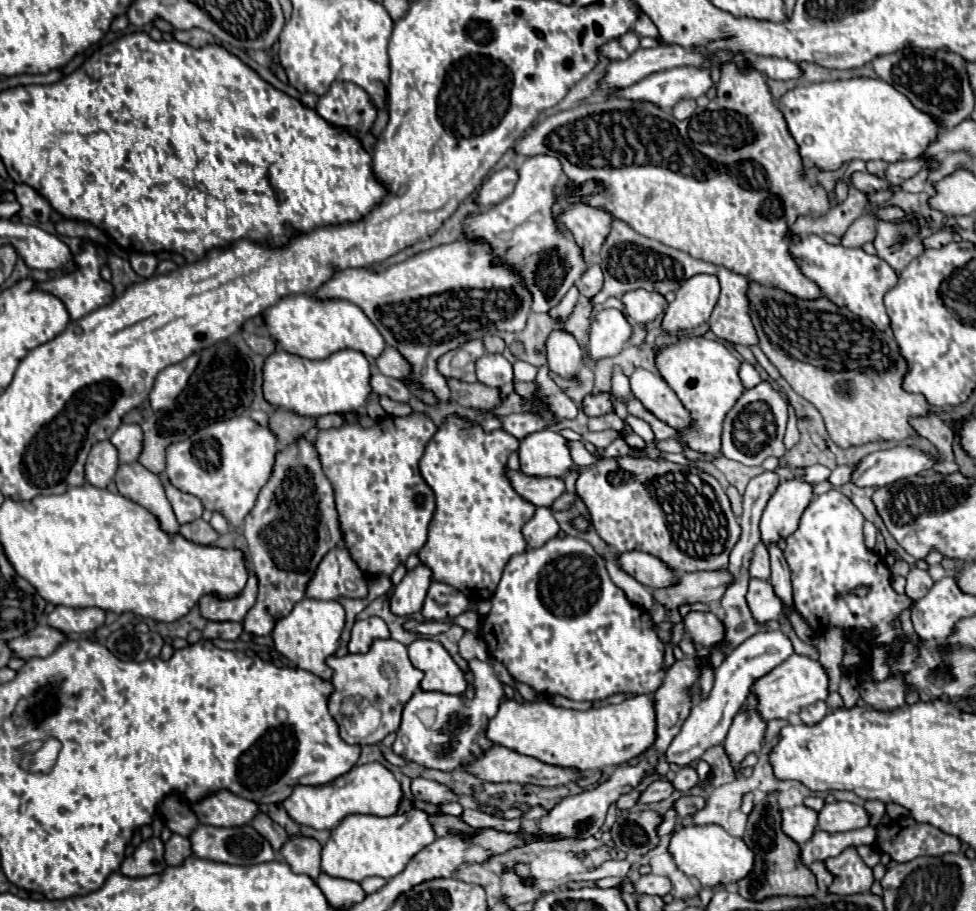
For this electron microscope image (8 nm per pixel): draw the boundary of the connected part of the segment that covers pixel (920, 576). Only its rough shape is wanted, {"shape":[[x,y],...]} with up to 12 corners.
{"shape":[[910,569],[906,595],[918,601],[934,581],[924,569]]}

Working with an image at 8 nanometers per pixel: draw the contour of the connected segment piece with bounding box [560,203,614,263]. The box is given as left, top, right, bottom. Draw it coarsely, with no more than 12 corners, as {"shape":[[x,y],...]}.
{"shape":[[584,203],[566,207],[568,227],[586,263],[592,261],[614,217]]}

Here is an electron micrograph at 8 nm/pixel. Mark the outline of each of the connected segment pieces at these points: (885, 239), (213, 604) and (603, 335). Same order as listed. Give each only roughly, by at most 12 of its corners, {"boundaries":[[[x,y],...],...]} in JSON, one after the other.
{"boundaries":[[[878,221],[878,257],[896,273],[924,253],[918,227]],[[248,555],[248,581],[232,599],[204,595],[202,617],[210,621],[242,621],[256,603],[258,579]],[[620,309],[592,321],[590,357],[618,355],[632,335]]]}

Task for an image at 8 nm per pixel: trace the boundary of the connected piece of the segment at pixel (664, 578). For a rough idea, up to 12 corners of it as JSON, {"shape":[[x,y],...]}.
{"shape":[[642,551],[618,553],[616,563],[646,587],[676,583],[676,573]]}

